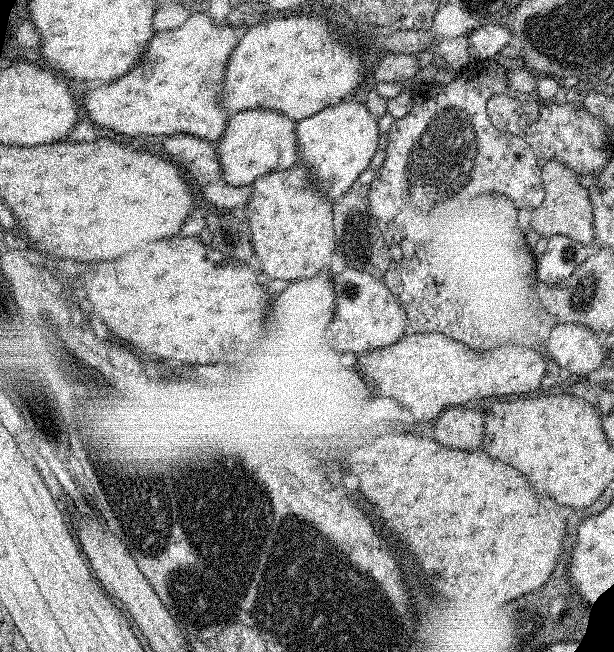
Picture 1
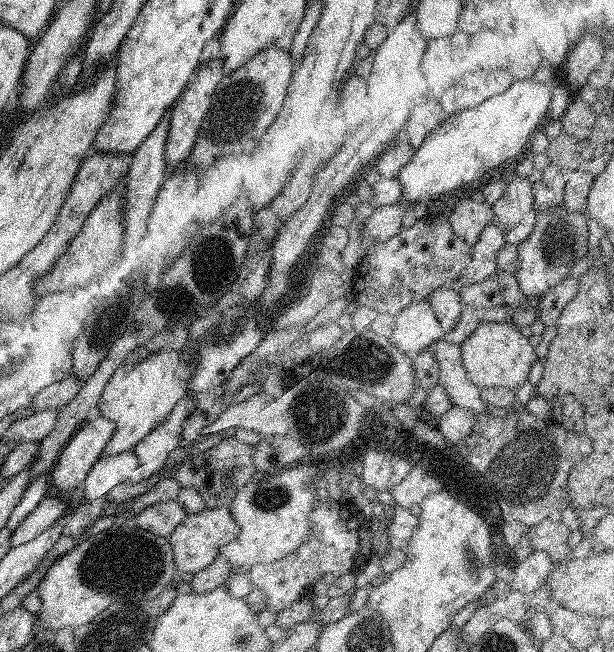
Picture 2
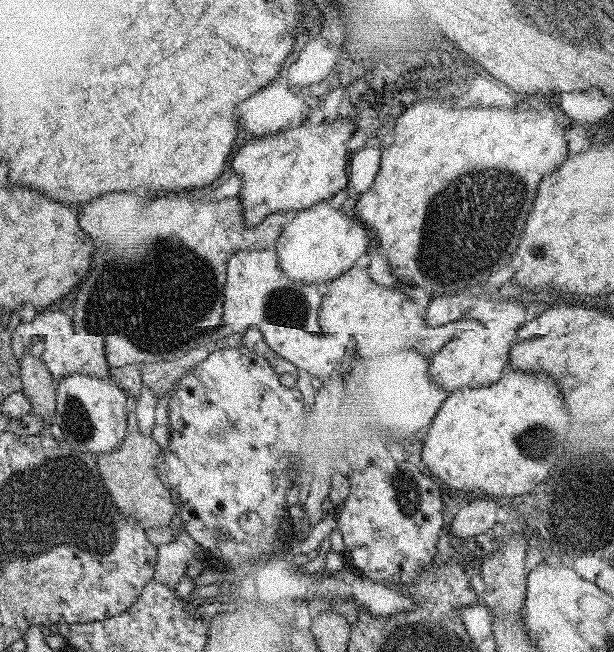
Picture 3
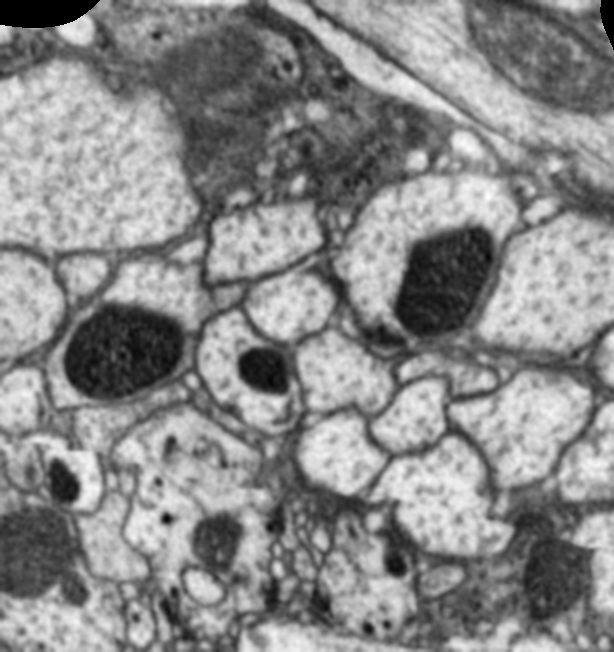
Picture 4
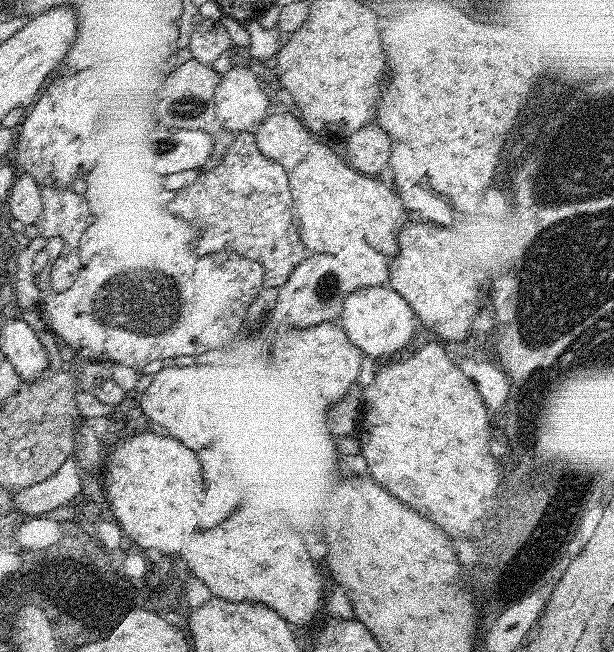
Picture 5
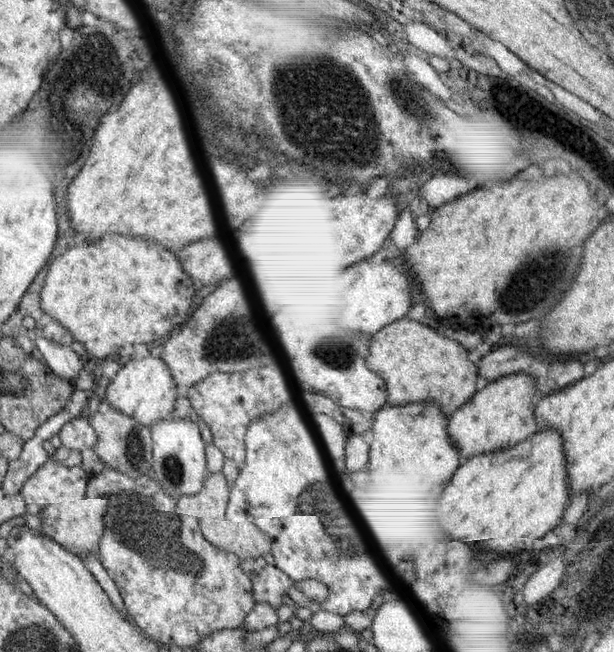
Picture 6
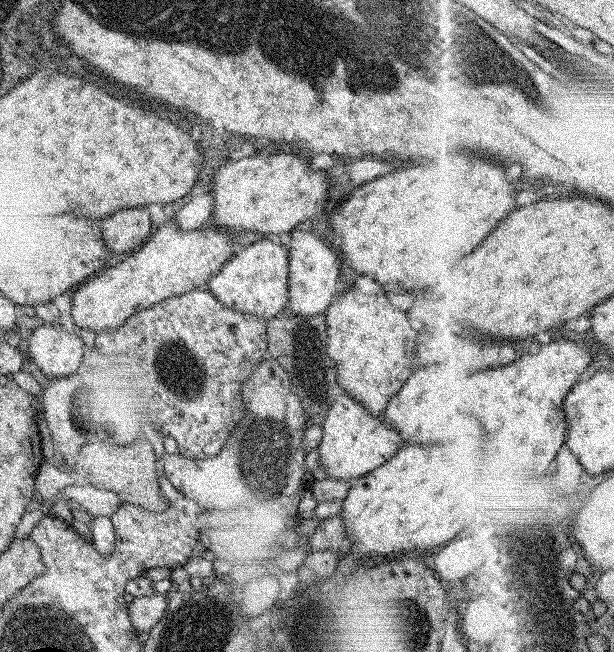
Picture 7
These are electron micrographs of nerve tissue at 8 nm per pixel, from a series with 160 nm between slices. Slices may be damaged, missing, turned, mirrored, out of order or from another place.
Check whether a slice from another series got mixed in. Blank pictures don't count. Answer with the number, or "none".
2

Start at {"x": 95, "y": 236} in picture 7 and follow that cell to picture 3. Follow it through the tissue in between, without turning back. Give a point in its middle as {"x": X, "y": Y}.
{"x": 19, "y": 249}

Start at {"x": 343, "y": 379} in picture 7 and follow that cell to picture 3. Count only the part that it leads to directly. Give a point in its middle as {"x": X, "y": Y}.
{"x": 356, "y": 315}

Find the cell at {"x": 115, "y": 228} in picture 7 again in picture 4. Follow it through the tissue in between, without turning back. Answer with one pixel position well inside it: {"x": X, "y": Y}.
{"x": 85, "y": 275}

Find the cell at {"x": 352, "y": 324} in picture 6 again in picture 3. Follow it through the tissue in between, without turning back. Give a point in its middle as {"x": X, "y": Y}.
{"x": 320, "y": 245}

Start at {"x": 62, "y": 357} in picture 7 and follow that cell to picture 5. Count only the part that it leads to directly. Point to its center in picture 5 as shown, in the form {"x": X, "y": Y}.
{"x": 238, "y": 99}

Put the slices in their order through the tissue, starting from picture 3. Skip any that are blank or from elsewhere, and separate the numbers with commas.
3, 4, 6, 5, 1, 7

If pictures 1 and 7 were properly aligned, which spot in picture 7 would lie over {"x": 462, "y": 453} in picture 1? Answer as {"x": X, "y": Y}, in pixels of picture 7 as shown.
{"x": 123, "y": 193}

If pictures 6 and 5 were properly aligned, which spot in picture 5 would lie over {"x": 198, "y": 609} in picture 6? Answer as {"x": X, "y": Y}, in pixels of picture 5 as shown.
{"x": 45, "y": 155}

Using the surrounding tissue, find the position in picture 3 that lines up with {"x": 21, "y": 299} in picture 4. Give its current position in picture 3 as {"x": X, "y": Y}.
{"x": 38, "y": 259}

